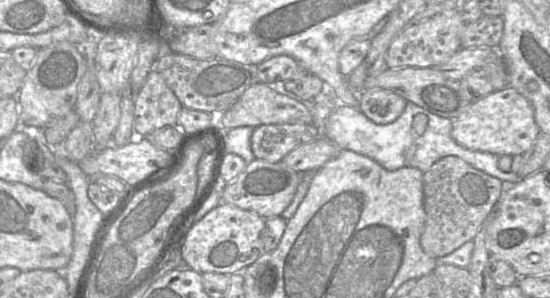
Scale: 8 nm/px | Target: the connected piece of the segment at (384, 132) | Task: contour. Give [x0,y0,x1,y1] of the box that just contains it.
[325,101,520,187]

